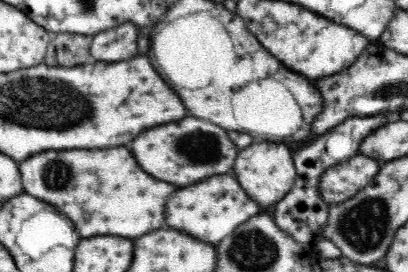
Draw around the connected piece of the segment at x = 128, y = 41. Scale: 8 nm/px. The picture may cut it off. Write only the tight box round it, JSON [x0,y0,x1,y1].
[90,23,139,63]

